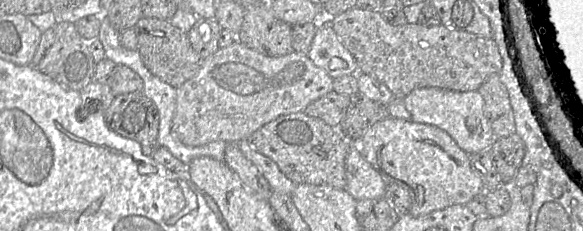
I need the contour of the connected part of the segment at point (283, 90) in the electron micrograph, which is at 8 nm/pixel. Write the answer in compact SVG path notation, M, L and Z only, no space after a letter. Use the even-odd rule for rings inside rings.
M235 41L232 45L222 49L219 48L213 55L203 59L198 72L182 86L176 88L176 91L176 109L173 117L173 132L175 133L175 138L185 146L198 147L214 141L239 143L240 141L247 140L255 131L279 116L303 112L309 104L333 91L333 78L331 78L325 70L316 66L306 54L293 51L284 56L271 57L248 48L239 41Z

